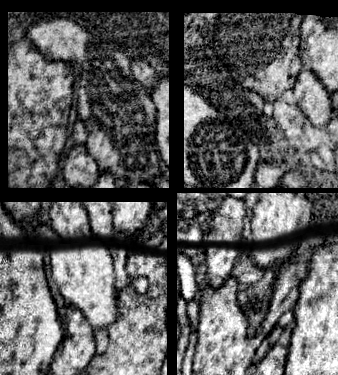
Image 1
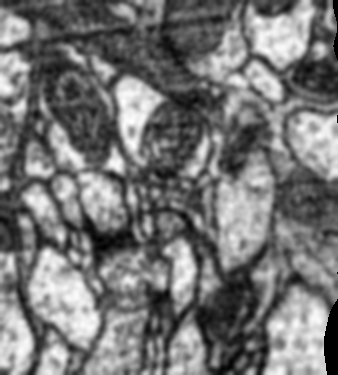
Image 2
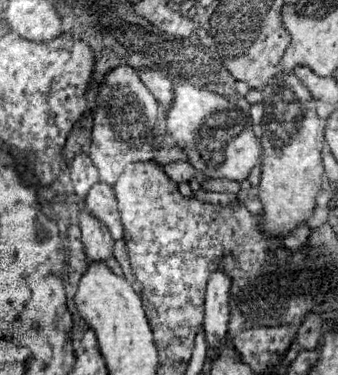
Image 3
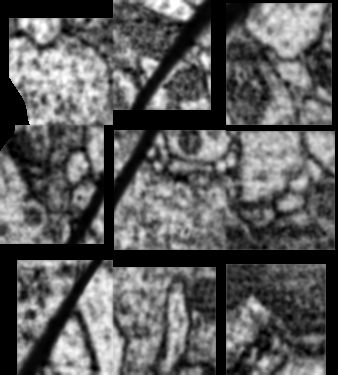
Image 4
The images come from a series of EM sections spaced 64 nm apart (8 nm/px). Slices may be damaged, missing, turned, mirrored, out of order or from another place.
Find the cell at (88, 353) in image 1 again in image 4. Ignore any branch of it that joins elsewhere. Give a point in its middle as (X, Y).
(70, 354)

